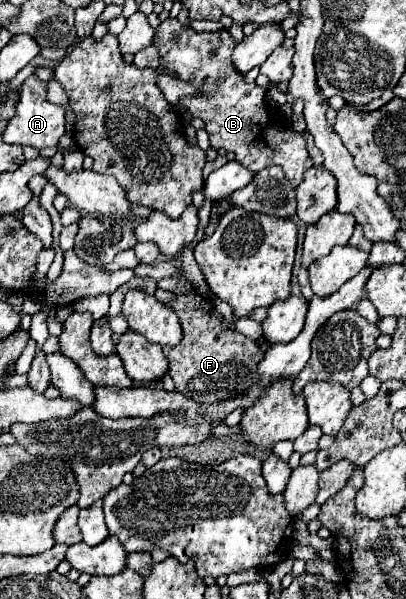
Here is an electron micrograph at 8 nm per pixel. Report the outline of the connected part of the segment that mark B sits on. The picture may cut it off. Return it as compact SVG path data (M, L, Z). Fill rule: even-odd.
M167 18L155 34L153 46L157 46L161 52L163 68L177 72L181 80L191 82L199 90L197 96L179 100L179 106L207 122L205 130L209 134L211 146L235 152L235 160L253 172L277 164L283 168L293 186L303 180L303 172L313 166L305 138L299 132L273 122L269 118L271 110L265 100L265 88L247 84L243 76L233 72L231 52L235 44L227 30L197 34L193 28L181 26L175 18Z

